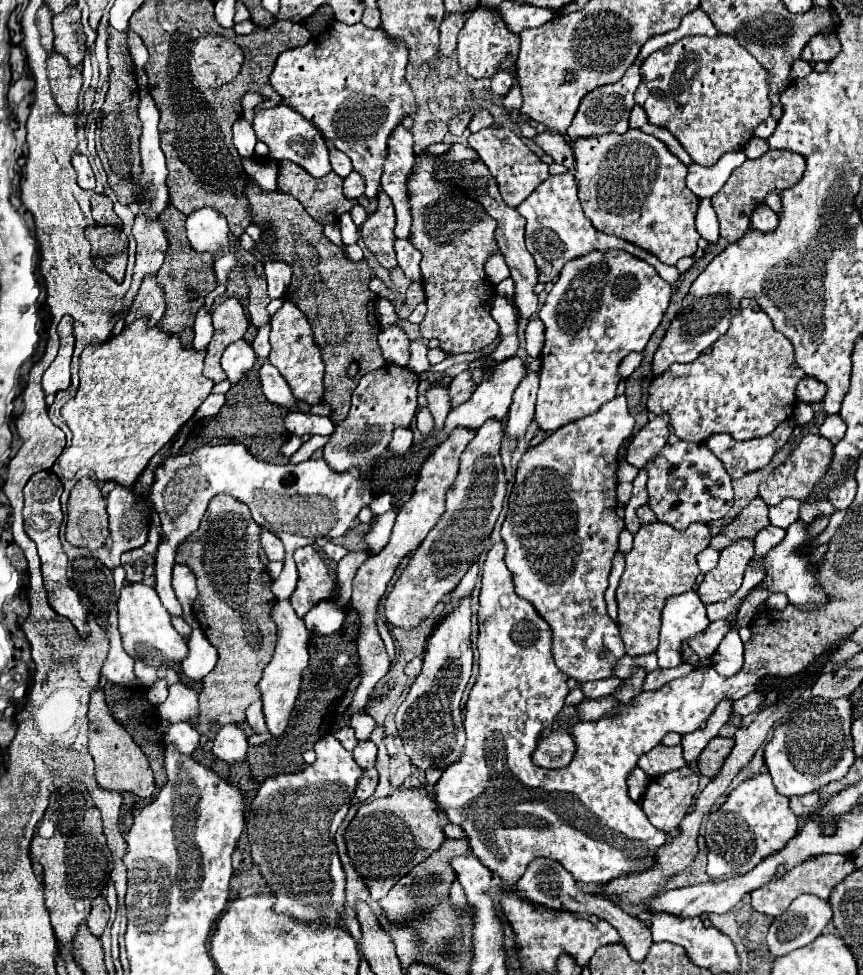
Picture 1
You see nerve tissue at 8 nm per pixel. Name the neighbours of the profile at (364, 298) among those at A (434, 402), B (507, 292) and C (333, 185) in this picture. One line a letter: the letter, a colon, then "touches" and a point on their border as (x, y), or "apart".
A: apart
B: apart
C: touches (301, 206)

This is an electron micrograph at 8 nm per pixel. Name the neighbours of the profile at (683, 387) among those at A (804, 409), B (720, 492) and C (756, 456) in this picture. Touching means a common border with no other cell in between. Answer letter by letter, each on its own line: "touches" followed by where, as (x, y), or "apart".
A: touches (794, 409)
B: touches (691, 441)
C: touches (749, 439)

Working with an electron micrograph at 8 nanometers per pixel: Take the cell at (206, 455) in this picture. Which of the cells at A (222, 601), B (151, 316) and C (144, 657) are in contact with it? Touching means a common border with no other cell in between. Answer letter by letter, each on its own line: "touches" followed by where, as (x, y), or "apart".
A: touches (206, 510)
B: apart
C: touches (161, 602)

